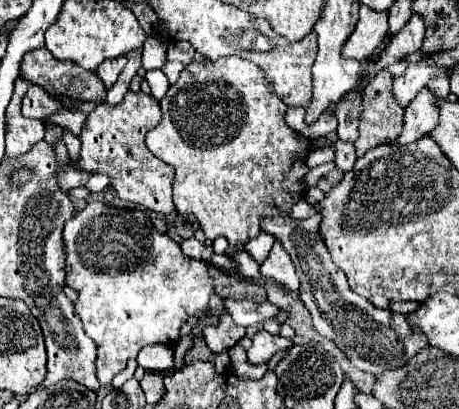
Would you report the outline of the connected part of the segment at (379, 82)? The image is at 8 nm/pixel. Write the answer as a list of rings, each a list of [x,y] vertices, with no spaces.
[[[383,69],[363,91],[359,139],[355,141],[357,157],[363,157],[377,145],[391,143],[399,137],[403,127],[403,109],[389,93],[393,77]]]

